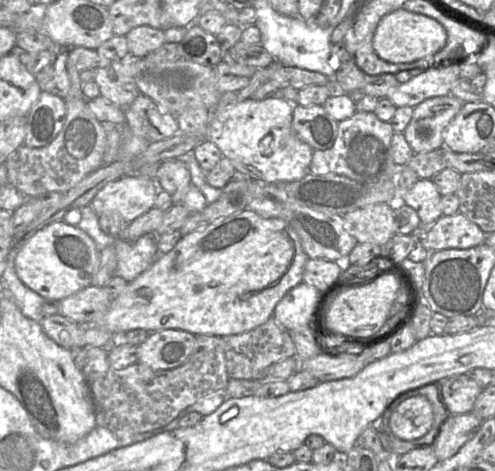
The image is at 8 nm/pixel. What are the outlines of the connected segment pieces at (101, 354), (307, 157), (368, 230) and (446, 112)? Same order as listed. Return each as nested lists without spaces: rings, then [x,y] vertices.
[[[214,335],[195,336],[195,345],[187,361],[169,370],[154,370],[140,362],[124,369],[114,369],[109,363],[108,353],[102,347],[89,349],[87,351],[88,361],[81,372],[93,397],[97,426],[107,428],[117,436],[150,432],[169,424],[184,409],[199,399],[211,393],[223,393],[230,379],[226,368],[223,339]]]
[[[266,98],[263,100],[247,99],[234,105],[227,105],[225,108],[214,108],[211,112],[210,121],[207,128],[207,138],[209,141],[214,143],[218,149],[221,151],[222,155],[232,162],[235,169],[241,173],[245,173],[252,177],[253,179],[258,179],[265,181],[267,183],[276,184],[278,182],[293,182],[302,179],[305,175],[309,173],[309,166],[312,160],[312,155],[314,149],[304,142],[295,133],[292,121],[293,121],[293,105],[298,103],[291,103],[284,98]]]
[[[388,203],[367,205],[343,218],[347,232],[358,243],[385,245],[396,234],[394,211]]]
[[[449,94],[426,99],[413,108],[412,118],[403,134],[414,154],[443,145],[443,131],[464,103]]]

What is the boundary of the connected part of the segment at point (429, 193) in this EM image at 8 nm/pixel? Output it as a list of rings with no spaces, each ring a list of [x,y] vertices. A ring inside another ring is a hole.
[[[418,179],[398,201],[412,207],[423,226],[431,226],[443,215],[441,196],[431,179]]]

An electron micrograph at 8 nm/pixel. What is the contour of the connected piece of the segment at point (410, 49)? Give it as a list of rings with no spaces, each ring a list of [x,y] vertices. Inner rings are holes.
[[[400,8],[380,20],[373,36],[373,49],[381,59],[399,64],[433,57],[446,41],[446,30],[437,20]]]

